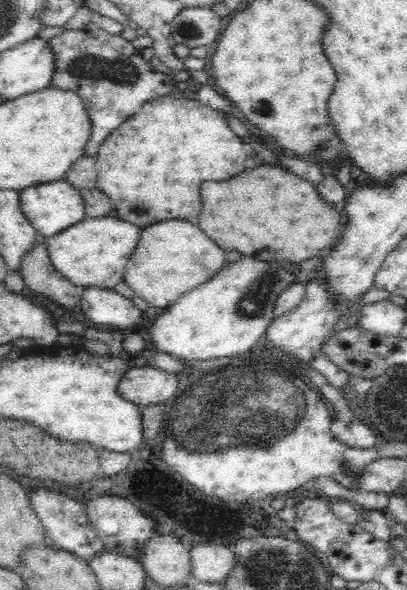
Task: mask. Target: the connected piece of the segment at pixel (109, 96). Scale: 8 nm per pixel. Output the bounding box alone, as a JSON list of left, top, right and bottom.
[47,23,174,157]

